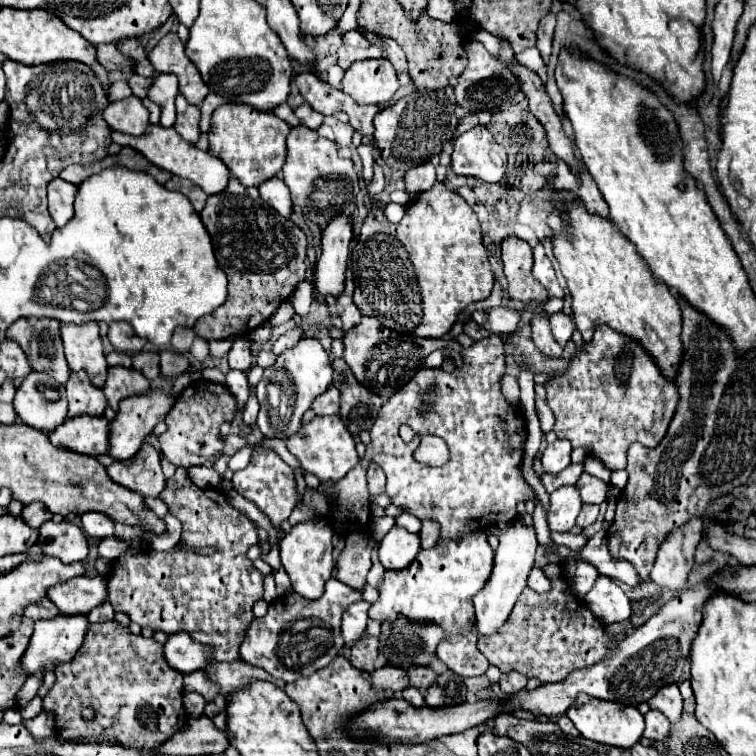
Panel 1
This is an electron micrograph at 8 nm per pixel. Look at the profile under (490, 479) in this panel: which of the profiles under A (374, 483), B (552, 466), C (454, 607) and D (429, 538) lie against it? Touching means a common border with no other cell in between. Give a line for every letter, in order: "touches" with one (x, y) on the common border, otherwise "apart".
A: touches (383, 473)
B: apart
C: touches (464, 535)
D: touches (436, 522)

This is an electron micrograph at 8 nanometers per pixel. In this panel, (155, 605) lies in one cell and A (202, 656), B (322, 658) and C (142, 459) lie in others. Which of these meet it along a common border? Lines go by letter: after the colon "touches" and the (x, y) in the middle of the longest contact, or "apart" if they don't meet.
A: touches (197, 641)
B: touches (243, 637)
C: touches (162, 489)

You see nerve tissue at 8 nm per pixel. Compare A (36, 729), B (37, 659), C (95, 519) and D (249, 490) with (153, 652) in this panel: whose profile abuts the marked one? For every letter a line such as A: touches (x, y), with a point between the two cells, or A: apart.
A: touches (54, 719)
B: touches (77, 650)
C: apart
D: apart

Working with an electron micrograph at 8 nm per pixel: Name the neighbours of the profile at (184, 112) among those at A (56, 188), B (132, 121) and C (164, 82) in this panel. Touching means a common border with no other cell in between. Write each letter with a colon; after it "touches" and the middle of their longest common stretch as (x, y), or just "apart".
A: apart
B: apart
C: touches (175, 109)

